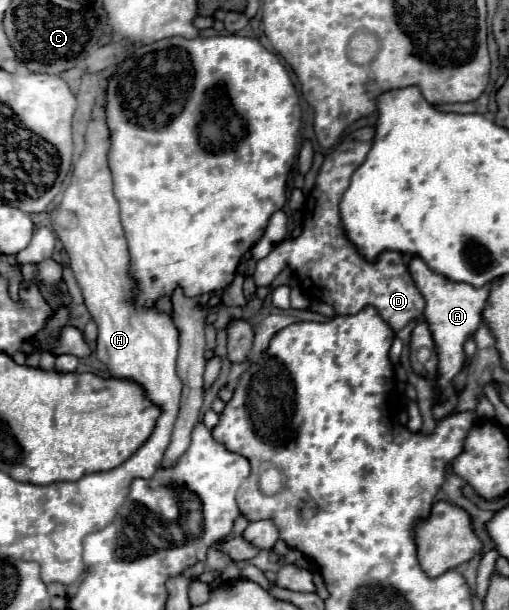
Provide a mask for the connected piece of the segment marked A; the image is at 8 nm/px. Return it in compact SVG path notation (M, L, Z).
M417 256L409 264L409 272L411 272L413 280L415 280L415 286L419 288L419 292L425 298L425 312L423 312L423 316L425 316L425 320L429 324L429 330L433 334L433 340L435 340L435 346L437 346L437 354L439 354L439 380L435 382L435 386L439 390L441 402L435 404L433 414L435 414L437 420L441 420L449 412L455 410L459 394L453 390L451 380L463 368L463 360L465 360L463 344L465 344L465 340L469 336L473 336L475 330L481 324L481 312L483 312L483 306L485 306L487 296L489 296L489 284L485 284L483 288L475 288L475 286L469 286L469 284L449 282L447 278L439 276L437 272L433 272Z

